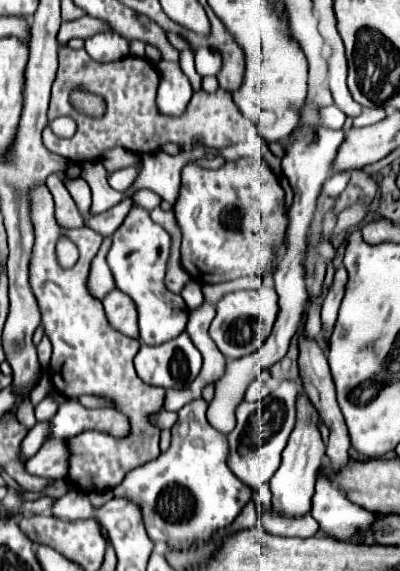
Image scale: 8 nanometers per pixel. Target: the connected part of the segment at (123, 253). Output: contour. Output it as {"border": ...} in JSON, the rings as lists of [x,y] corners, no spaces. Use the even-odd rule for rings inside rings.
{"border":[[[134,205],[130,209],[130,213],[126,215],[122,227],[114,233],[112,249],[108,253],[108,265],[112,269],[116,287],[120,291],[128,293],[134,299],[136,307],[138,307],[138,315],[140,315],[140,341],[146,343],[146,345],[162,345],[166,341],[172,341],[176,335],[180,335],[186,329],[186,323],[188,323],[188,307],[184,307],[184,299],[164,287],[168,251],[170,251],[170,235],[160,225],[156,225],[150,219],[150,211],[148,209],[142,209],[142,207]]]}

